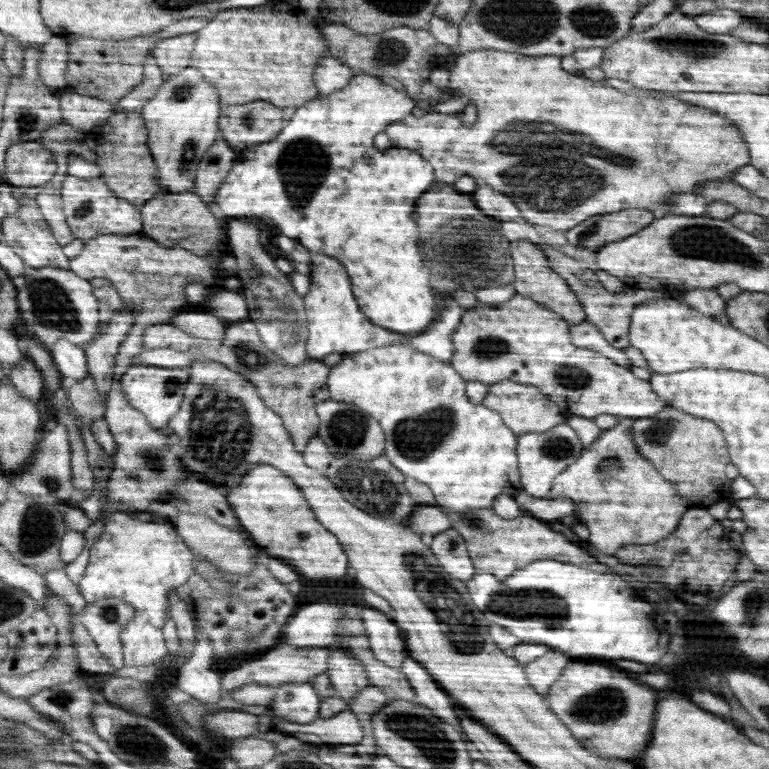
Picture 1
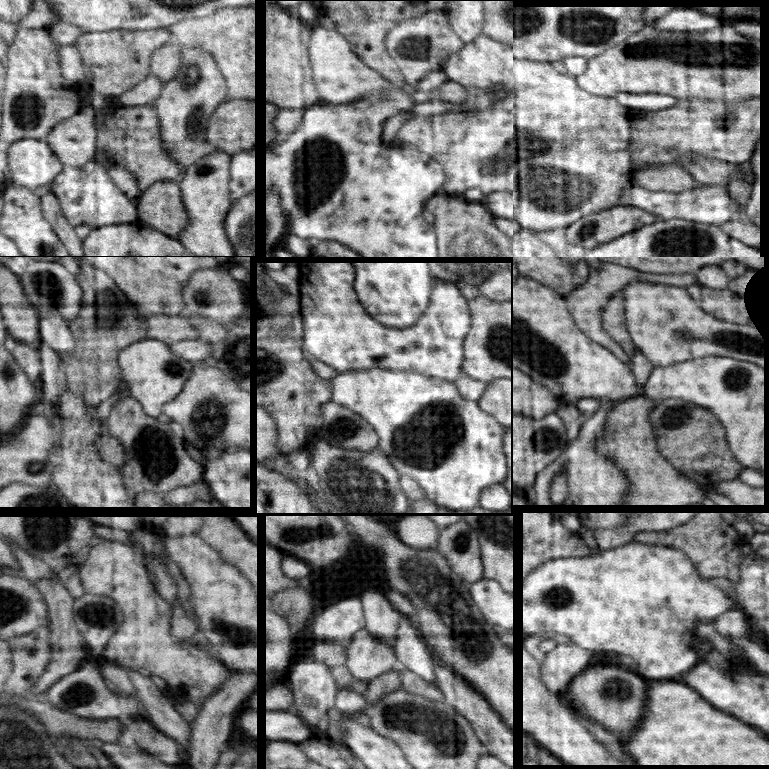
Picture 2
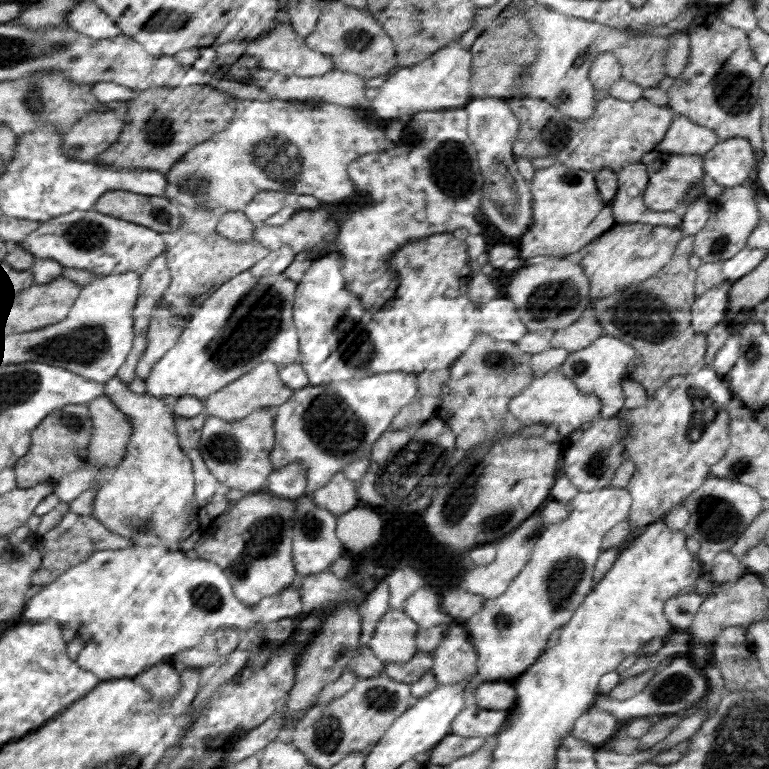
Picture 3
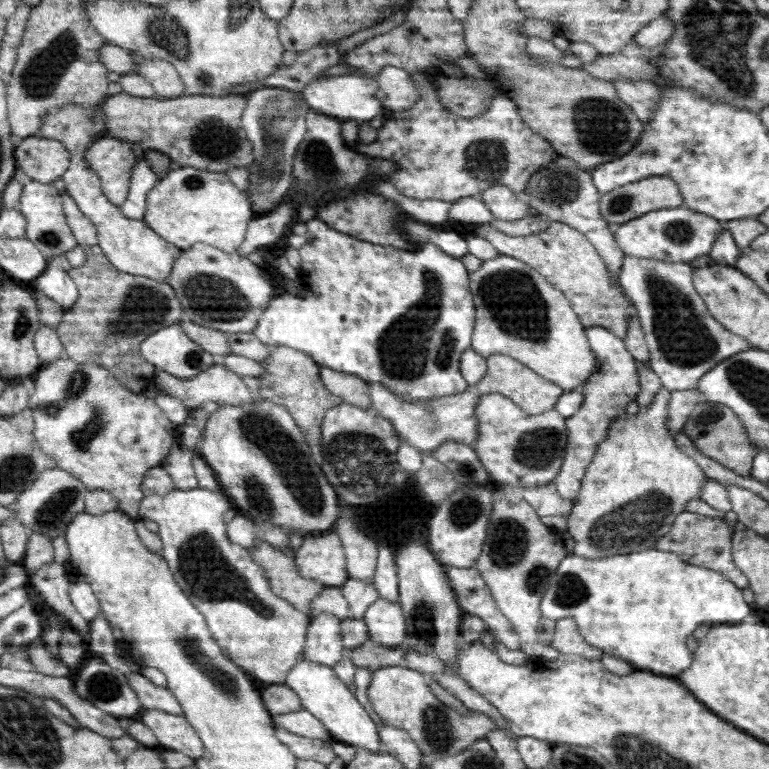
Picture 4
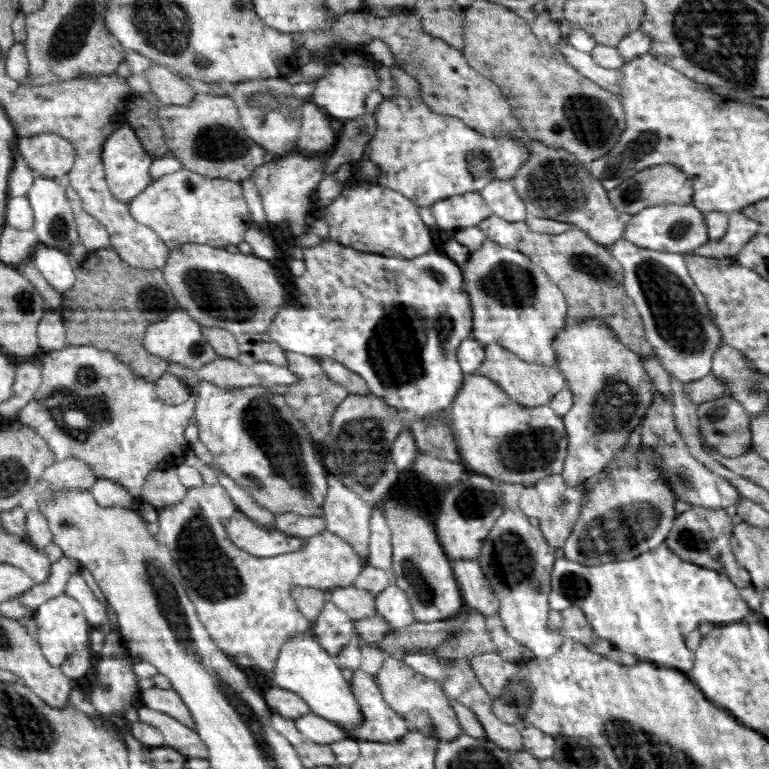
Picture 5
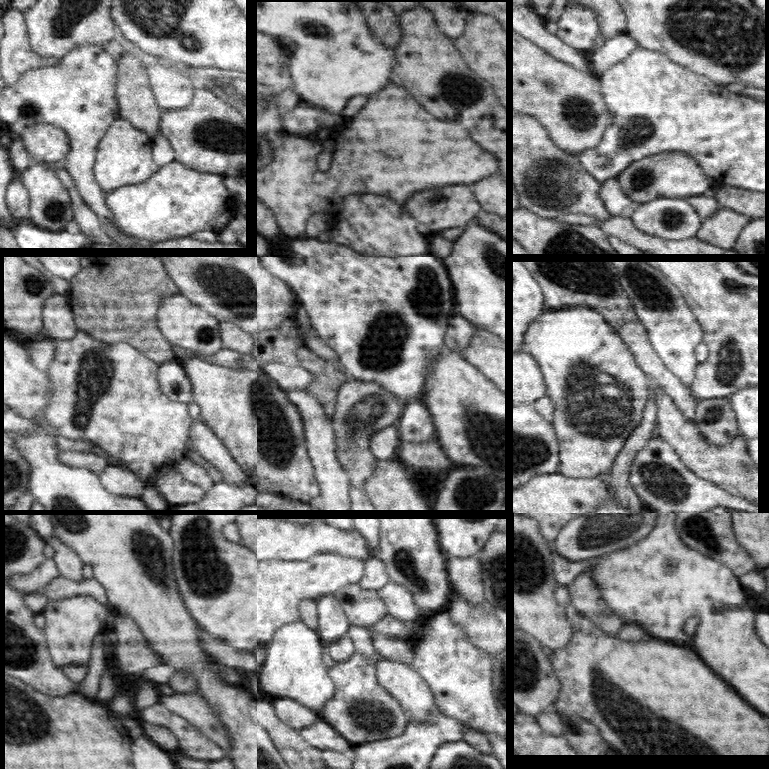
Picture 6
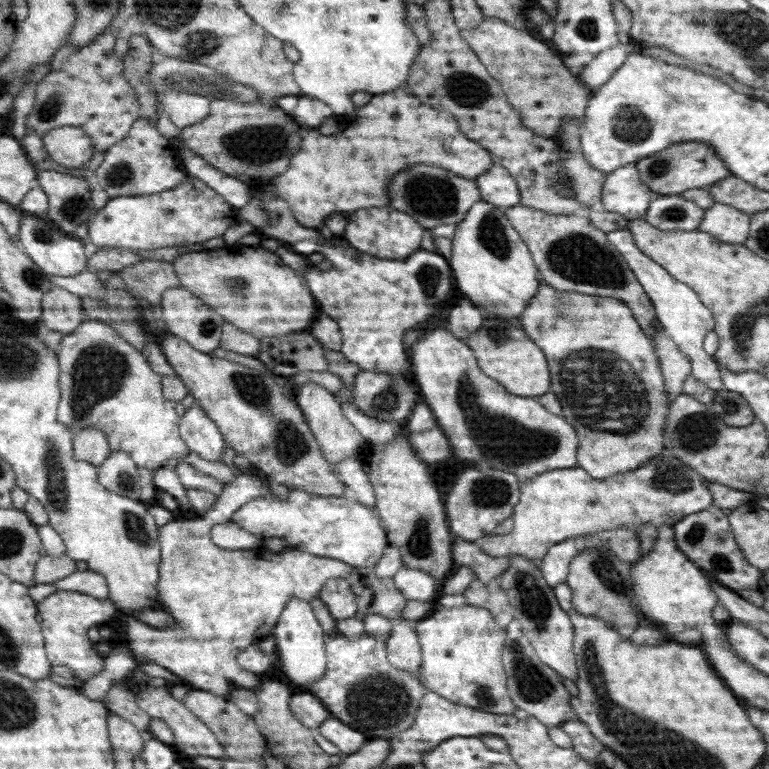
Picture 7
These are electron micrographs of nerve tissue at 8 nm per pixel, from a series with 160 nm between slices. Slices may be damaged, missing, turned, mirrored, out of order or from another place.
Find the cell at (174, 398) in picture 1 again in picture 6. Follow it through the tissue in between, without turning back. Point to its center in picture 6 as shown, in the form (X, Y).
(188, 327)

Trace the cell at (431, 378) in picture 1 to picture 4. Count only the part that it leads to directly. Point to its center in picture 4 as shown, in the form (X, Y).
(428, 424)

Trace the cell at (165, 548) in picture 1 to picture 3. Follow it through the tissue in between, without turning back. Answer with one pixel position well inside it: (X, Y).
(624, 613)

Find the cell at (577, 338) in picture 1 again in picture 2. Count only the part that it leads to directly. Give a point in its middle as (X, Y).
(588, 303)

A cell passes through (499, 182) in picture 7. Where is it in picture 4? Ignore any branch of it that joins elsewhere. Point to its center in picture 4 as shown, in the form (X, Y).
(505, 205)

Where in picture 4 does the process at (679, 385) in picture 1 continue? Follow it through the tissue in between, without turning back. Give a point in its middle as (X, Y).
(767, 393)

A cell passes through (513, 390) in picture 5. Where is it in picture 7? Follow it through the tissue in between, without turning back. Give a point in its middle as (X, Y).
(504, 351)

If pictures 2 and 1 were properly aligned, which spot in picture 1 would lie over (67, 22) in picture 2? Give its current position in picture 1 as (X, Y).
(69, 23)

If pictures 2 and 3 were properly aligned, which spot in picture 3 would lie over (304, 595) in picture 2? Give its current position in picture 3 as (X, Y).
(473, 592)

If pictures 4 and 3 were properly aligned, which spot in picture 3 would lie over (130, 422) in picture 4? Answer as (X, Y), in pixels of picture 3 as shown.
(638, 422)

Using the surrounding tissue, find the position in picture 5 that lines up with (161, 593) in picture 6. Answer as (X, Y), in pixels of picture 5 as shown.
(157, 592)

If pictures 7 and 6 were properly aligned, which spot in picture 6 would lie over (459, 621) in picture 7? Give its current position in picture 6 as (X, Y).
(452, 627)

